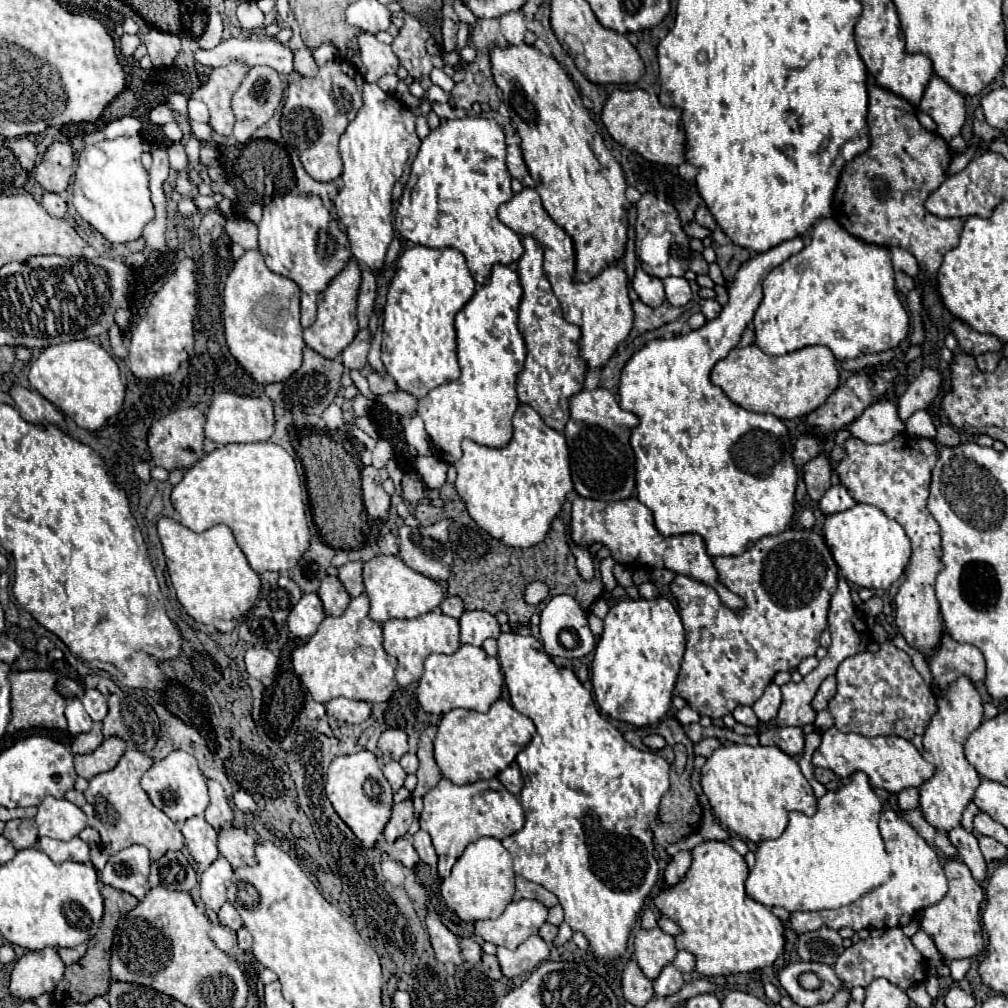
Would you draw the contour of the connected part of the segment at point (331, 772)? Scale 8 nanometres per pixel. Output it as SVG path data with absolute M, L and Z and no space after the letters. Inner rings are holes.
M360 751L354 755L336 757L328 767L326 781L326 797L330 799L334 811L340 819L354 831L354 835L362 841L364 847L374 847L378 837L382 835L392 809L392 789L382 777L382 769L378 767L376 757L370 751Z

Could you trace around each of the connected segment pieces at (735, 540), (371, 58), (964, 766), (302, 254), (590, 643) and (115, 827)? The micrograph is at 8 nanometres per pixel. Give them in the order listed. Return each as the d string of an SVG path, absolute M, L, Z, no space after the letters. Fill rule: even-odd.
M796 237L746 261L746 265L738 269L734 283L728 289L730 301L718 319L708 321L704 327L690 331L688 335L648 341L622 369L620 405L640 419L638 429L634 429L630 437L636 455L636 497L652 511L654 525L662 535L696 533L704 539L710 557L740 555L758 539L786 531L794 515L798 473L792 455L786 453L786 425L774 415L746 411L732 403L720 387L710 383L708 377L712 367L738 345L748 321L752 321L764 297L764 277L802 247L804 239Z
M360 33L358 35L358 51L360 51L362 65L364 65L362 73L364 73L366 81L374 83L388 73L396 73L398 57L392 53L390 45L380 43L374 35Z
M960 677L950 685L950 689L942 689L938 695L938 713L932 717L930 725L924 733L924 753L922 757L936 767L936 773L930 781L920 787L920 811L924 813L926 821L940 829L950 831L960 825L962 813L966 805L972 801L976 787L980 785L980 775L976 769L966 761L964 743L972 731L976 731L982 723L982 699L974 685Z
M286 193L264 207L258 223L258 241L268 269L298 283L302 291L302 327L310 327L316 319L318 295L352 257L346 233L338 227L318 195Z
M556 595L554 599L550 599L548 605L544 607L544 611L540 613L540 619L542 619L540 621L540 639L542 639L548 655L580 659L594 649L596 641L588 627L586 613L582 613L580 605L570 595ZM564 629L574 631L578 635L578 645L572 651L564 649L558 641L558 635Z
M128 749L112 771L90 779L90 785L84 791L88 803L82 807L82 811L88 815L88 827L100 833L102 849L108 855L116 855L118 851L140 843L148 847L152 861L158 861L166 851L180 851L184 847L184 837L176 823L166 817L166 813L156 809L146 791L140 787L140 777L150 769L150 765L152 759L148 755L136 749Z

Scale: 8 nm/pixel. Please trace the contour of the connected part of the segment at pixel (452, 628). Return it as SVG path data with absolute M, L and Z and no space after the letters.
M430 611L414 619L390 619L384 623L384 649L388 655L398 659L396 681L398 685L410 685L422 677L424 661L432 653L452 655L460 647L458 621L444 615L442 611Z

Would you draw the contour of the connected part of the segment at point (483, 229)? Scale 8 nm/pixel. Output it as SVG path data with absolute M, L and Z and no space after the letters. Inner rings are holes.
M486 117L448 119L422 139L396 209L396 229L402 237L424 247L458 249L466 257L474 281L486 285L492 265L510 265L524 253L520 237L498 219L498 207L510 197L506 143L500 125Z

